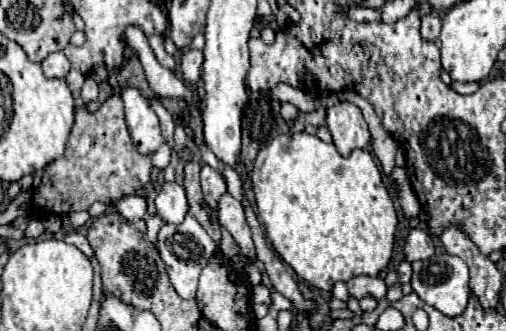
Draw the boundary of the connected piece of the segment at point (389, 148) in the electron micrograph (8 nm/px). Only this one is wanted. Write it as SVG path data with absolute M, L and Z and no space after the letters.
M343 91L341 95L343 95L343 99L355 103L355 105L363 111L363 117L365 117L365 121L367 121L367 125L369 125L369 131L371 131L371 145L373 145L373 151L375 151L377 159L381 161L383 171L389 175L391 169L395 167L395 151L397 151L399 143L397 143L395 137L383 127L381 119L377 117L377 113L373 111L373 107L371 107L369 101L365 101L361 95L351 93L351 91Z

